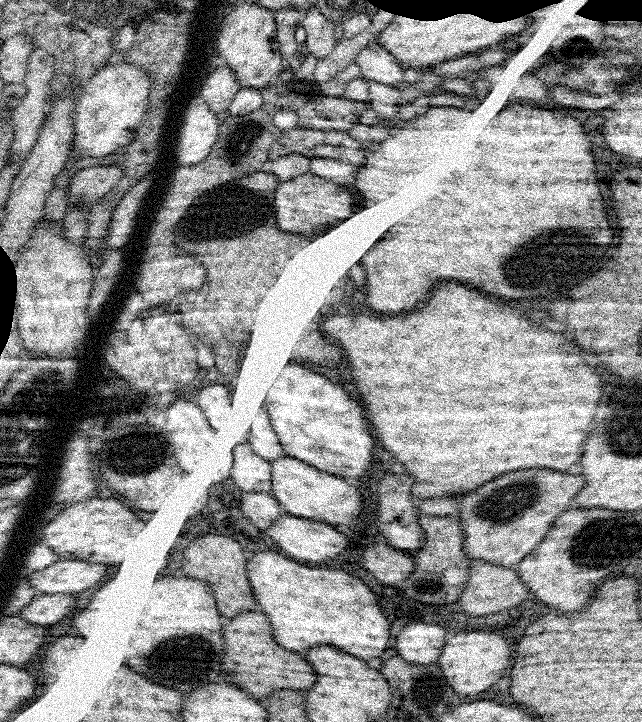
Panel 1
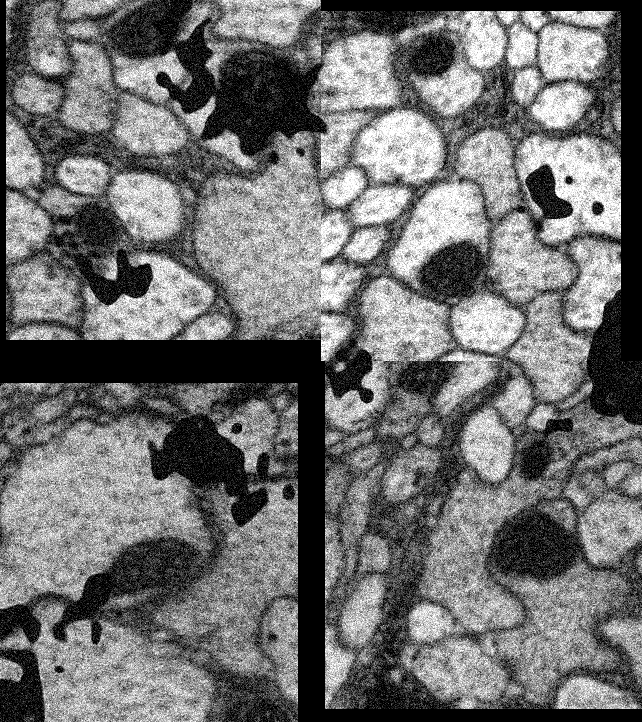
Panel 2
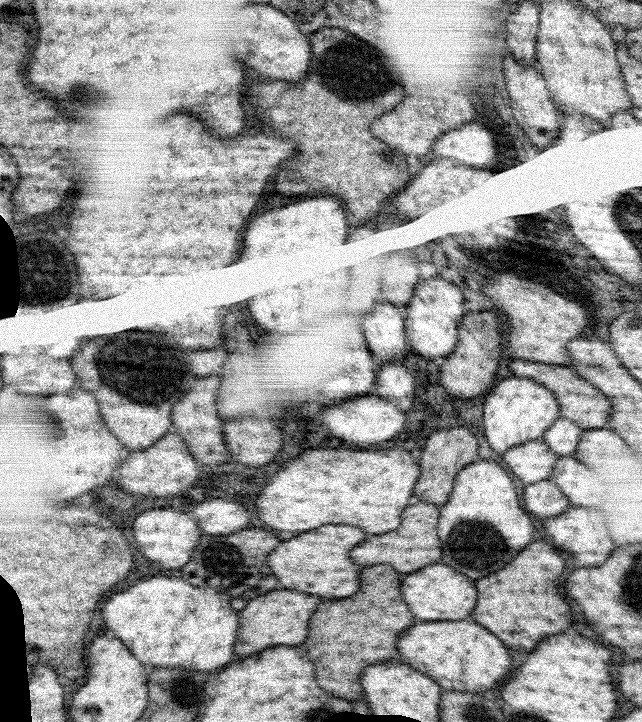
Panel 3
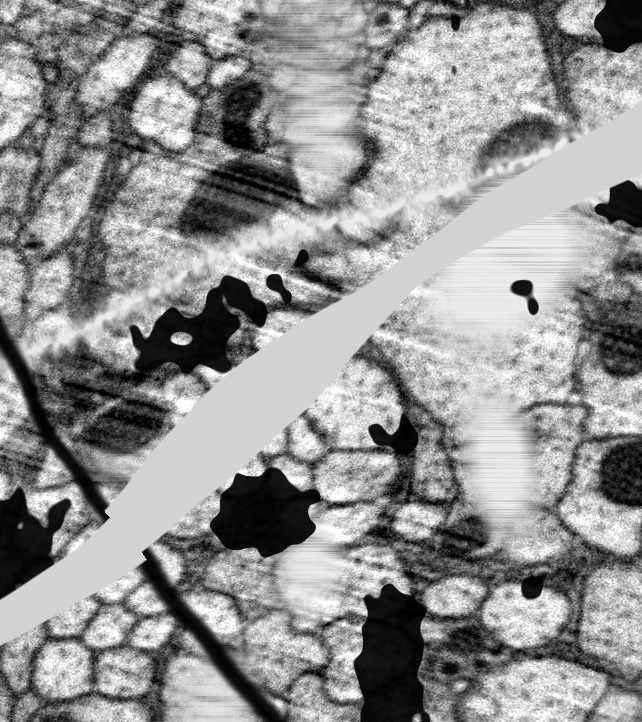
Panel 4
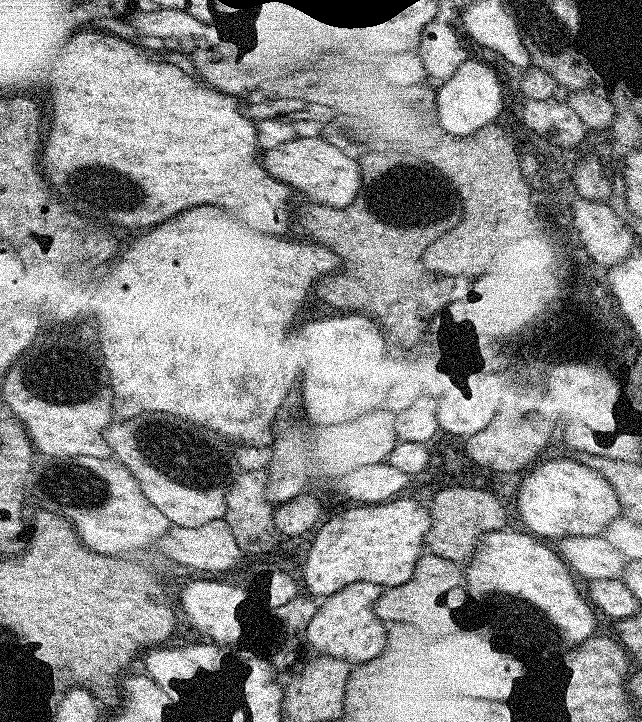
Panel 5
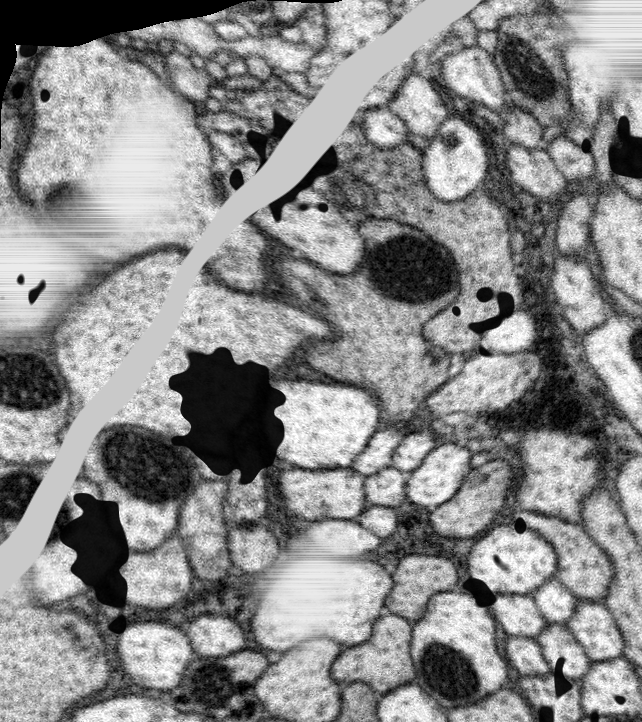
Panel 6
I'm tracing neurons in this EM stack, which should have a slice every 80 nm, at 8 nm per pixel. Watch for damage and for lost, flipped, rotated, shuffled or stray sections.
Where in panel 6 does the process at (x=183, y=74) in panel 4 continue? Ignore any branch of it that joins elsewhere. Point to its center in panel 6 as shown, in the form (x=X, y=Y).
(x=420, y=106)

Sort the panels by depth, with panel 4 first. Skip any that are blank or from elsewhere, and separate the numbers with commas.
4, 1, 2, 5, 6, 3

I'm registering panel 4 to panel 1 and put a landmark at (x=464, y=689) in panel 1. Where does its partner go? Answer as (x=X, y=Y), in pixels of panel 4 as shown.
(x=523, y=641)

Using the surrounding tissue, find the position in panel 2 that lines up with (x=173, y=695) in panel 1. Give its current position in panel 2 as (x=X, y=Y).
(x=438, y=307)

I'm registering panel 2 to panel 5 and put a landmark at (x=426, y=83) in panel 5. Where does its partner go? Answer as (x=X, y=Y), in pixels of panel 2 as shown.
(x=530, y=430)

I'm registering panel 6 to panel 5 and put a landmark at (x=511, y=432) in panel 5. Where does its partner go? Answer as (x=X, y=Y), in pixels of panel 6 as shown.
(x=476, y=505)

